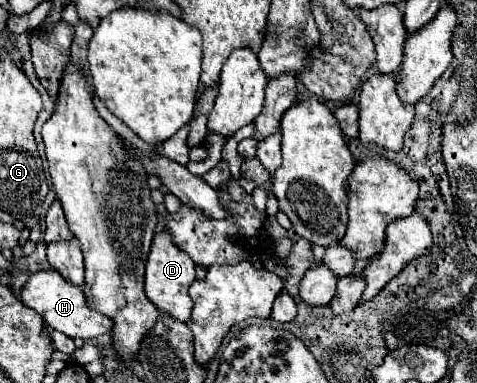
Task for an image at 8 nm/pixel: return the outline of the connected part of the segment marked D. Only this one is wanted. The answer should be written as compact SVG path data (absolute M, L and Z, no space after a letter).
M162 230L154 236L152 250L150 250L150 256L148 256L148 262L146 262L144 290L146 290L148 298L156 304L158 310L168 312L168 314L172 314L174 318L178 318L182 322L186 322L192 314L192 298L188 296L188 286L196 280L194 266L196 266L194 260L174 244L170 232Z

